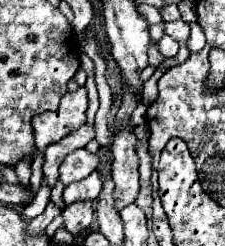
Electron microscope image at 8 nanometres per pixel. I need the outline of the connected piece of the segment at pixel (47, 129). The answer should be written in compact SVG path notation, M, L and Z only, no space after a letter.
M81 87L75 93L67 93L59 109L53 113L41 113L33 117L33 131L35 131L35 147L43 153L51 143L61 141L71 131L79 129L85 123L87 111L87 89Z

